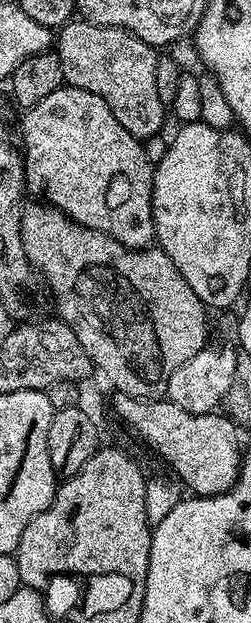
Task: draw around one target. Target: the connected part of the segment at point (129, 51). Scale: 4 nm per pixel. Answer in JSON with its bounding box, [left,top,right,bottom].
[56,18,168,141]

